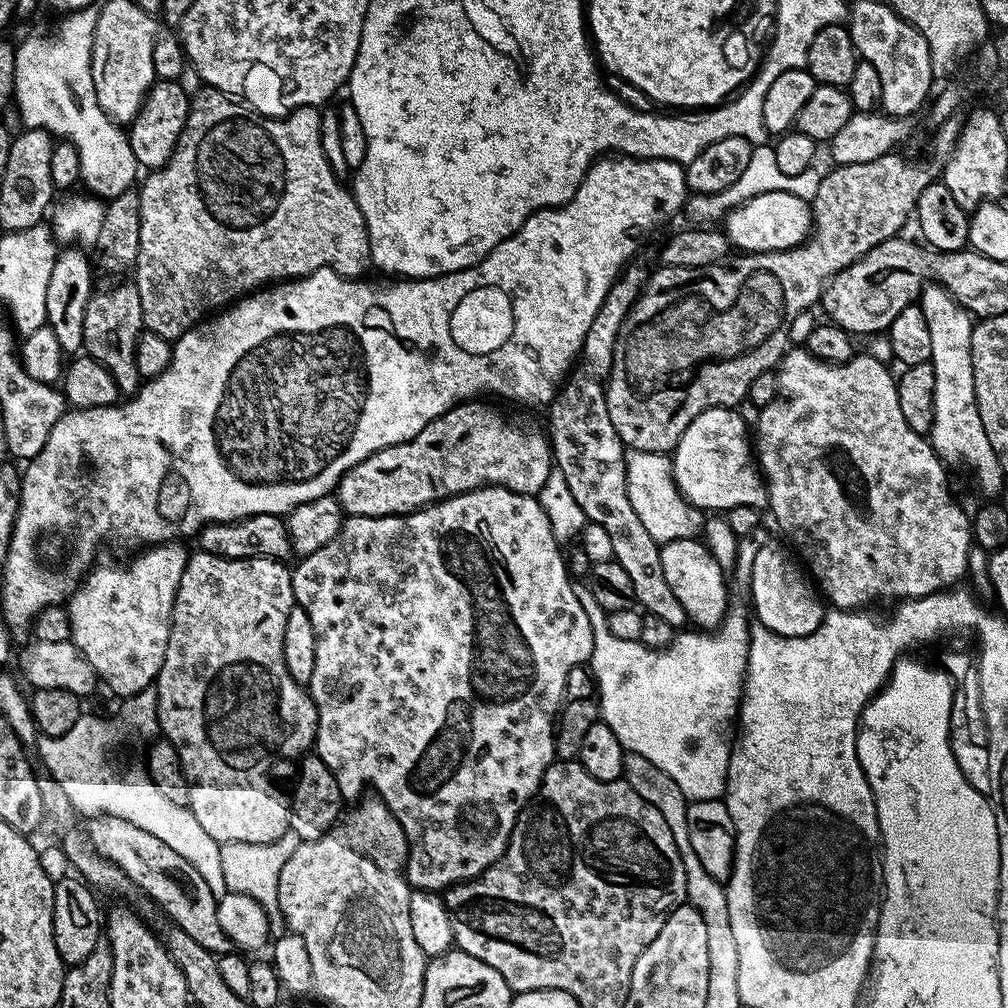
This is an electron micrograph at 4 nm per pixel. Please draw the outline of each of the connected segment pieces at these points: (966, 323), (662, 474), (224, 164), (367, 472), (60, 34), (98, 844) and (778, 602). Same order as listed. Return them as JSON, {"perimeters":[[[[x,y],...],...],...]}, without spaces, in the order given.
{"perimeters":[[[[935,282],[925,283],[918,297],[919,303],[940,304],[940,324],[938,320],[938,347],[932,353],[931,363],[936,375],[936,393],[934,394],[934,422],[930,433],[930,443],[936,455],[945,465],[961,464],[972,471],[976,484],[985,492],[985,497],[996,498],[1004,488],[1006,473],[986,438],[982,427],[982,418],[974,398],[974,362],[970,354],[970,338],[974,317],[961,304]]],[[[629,449],[625,453],[627,470],[627,494],[631,506],[650,534],[659,544],[674,540],[690,540],[699,537],[704,526],[705,513],[684,499],[673,478],[672,462],[665,453],[642,452]]],[[[205,87],[191,97],[186,126],[178,138],[176,148],[172,152],[170,162],[164,168],[149,171],[148,176],[139,185],[140,193],[140,241],[138,242],[138,258],[134,269],[134,283],[142,298],[142,314],[147,331],[161,336],[164,340],[174,342],[183,332],[189,332],[196,324],[217,310],[223,310],[233,302],[257,291],[261,286],[273,282],[287,282],[301,276],[308,276],[319,268],[329,268],[349,278],[360,278],[367,268],[373,267],[370,238],[366,230],[366,218],[362,218],[362,210],[356,204],[356,198],[347,187],[342,185],[341,177],[331,168],[326,153],[322,148],[320,133],[321,109],[296,108],[283,118],[261,116],[253,112],[247,104],[225,94],[215,88]]],[[[461,402],[443,412],[438,418],[434,418],[420,431],[413,440],[407,440],[401,444],[395,444],[389,448],[383,448],[374,453],[370,458],[358,462],[340,480],[334,489],[334,496],[343,511],[348,516],[405,516],[408,512],[416,512],[420,508],[427,508],[429,504],[439,504],[441,500],[448,499],[449,496],[461,496],[464,492],[472,492],[475,488],[487,488],[495,486],[497,488],[508,488],[512,492],[521,492],[527,496],[536,496],[548,484],[552,472],[554,476],[554,461],[552,458],[552,445],[549,437],[543,431],[535,432],[532,428],[523,428],[520,424],[515,424],[512,420],[507,420],[496,408],[487,408],[480,402]]],[[[96,6],[79,8],[63,17],[53,36],[32,36],[18,44],[14,62],[14,104],[20,107],[24,128],[41,128],[75,146],[82,161],[83,187],[88,187],[85,189],[92,196],[107,202],[137,183],[138,165],[134,150],[130,150],[127,131],[105,114],[94,90],[92,47],[99,13]]],[[[101,815],[92,825],[87,825],[86,831],[92,837],[92,845],[96,853],[105,856],[114,866],[128,875],[131,887],[141,888],[146,895],[150,896],[169,916],[175,927],[186,930],[198,946],[206,946],[206,950],[223,954],[229,951],[230,941],[228,935],[222,930],[218,922],[218,910],[216,905],[218,898],[206,886],[202,874],[182,858],[175,850],[170,850],[166,842],[154,838],[154,834],[142,830],[142,826],[134,826],[134,822],[126,822],[126,818],[117,816]]],[[[768,546],[758,550],[752,571],[750,604],[754,609],[755,619],[774,634],[808,636],[818,630],[824,620],[826,604],[818,595],[809,573],[801,567],[797,557],[788,548],[787,550],[780,548],[777,552],[771,552],[771,547]]]]}

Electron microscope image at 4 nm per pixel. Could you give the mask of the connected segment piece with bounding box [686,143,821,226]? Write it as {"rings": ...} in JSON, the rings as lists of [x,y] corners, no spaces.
{"rings":[[[771,143],[758,144],[752,149],[752,157],[746,166],[745,172],[738,177],[738,182],[734,182],[734,186],[726,186],[726,190],[722,190],[718,194],[702,194],[701,192],[689,195],[686,201],[686,216],[688,216],[693,225],[708,226],[716,220],[723,221],[732,209],[740,204],[745,204],[750,198],[754,198],[758,194],[766,194],[767,192],[789,192],[795,196],[811,198],[815,196],[818,186],[820,185],[821,173],[815,167],[808,168],[802,174],[782,174],[782,170],[778,170],[778,161],[774,159],[774,147]]]}

